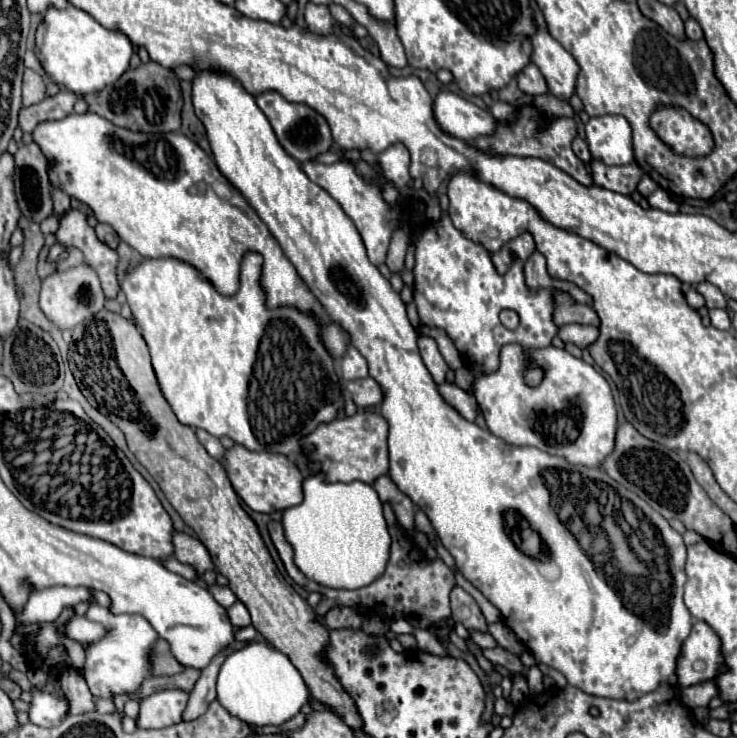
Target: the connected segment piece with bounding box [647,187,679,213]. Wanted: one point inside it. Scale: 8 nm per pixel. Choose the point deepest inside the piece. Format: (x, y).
(660, 198)

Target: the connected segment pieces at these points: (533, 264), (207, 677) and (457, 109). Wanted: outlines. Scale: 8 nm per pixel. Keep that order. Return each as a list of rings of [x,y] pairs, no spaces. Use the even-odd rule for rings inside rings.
[[[534,252],[526,264],[524,264],[524,280],[526,286],[532,290],[542,290],[542,288],[552,288],[554,280],[548,280],[548,272],[546,272],[546,260],[542,258],[542,254]]]
[[[232,642],[226,650],[222,650],[220,654],[216,654],[212,658],[212,662],[202,670],[194,690],[190,692],[188,706],[184,710],[182,720],[194,720],[206,712],[208,704],[216,698],[216,678],[218,678],[218,670],[220,670],[222,662],[228,658],[228,654],[232,654],[234,650],[242,650],[244,646],[248,646],[248,642]]]
[[[440,90],[434,96],[432,106],[436,124],[454,138],[472,140],[478,136],[488,136],[496,128],[496,120],[490,112],[478,108],[476,104],[450,90]]]

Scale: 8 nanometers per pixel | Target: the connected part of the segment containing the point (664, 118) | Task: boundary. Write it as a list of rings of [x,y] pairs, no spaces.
[[[658,106],[650,118],[650,124],[656,134],[678,154],[704,156],[714,146],[710,130],[706,130],[706,126],[702,126],[696,118],[690,118],[686,110]]]

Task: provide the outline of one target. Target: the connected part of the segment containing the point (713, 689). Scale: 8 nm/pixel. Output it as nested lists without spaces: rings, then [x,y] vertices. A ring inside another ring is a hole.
[[[704,682],[704,684],[684,688],[682,690],[682,700],[688,708],[698,708],[698,706],[708,706],[708,702],[718,694],[720,694],[720,690],[714,682]]]

